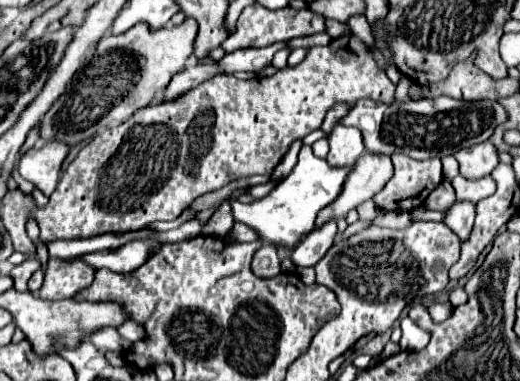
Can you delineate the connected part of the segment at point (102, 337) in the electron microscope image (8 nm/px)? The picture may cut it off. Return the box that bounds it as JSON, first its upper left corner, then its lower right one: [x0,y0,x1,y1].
[88,327,132,351]

